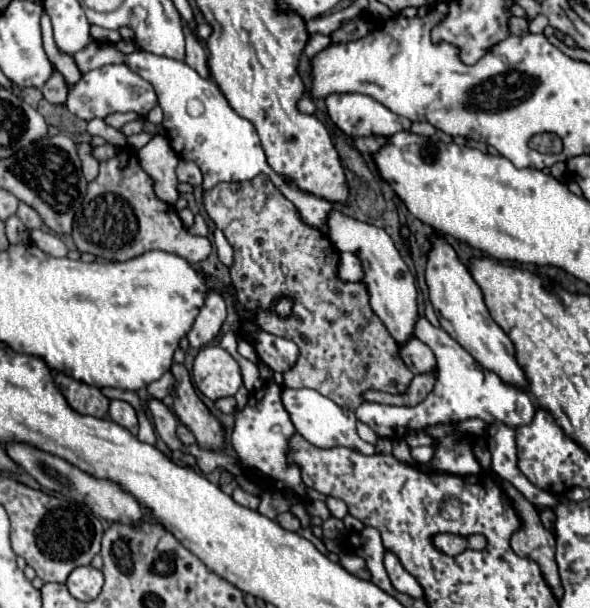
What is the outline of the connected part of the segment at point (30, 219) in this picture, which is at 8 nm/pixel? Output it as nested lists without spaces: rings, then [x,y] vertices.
[[[19,202],[19,208],[17,208],[17,216],[19,216],[19,220],[29,228],[29,230],[35,230],[35,228],[41,228],[41,224],[43,224],[43,220],[41,220],[41,216],[31,208],[31,206],[27,206],[25,202]]]

